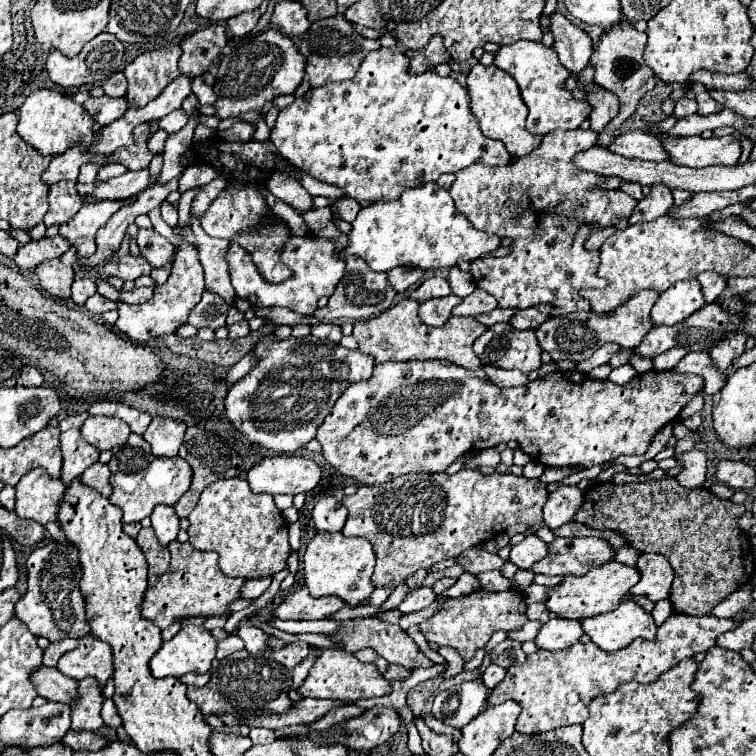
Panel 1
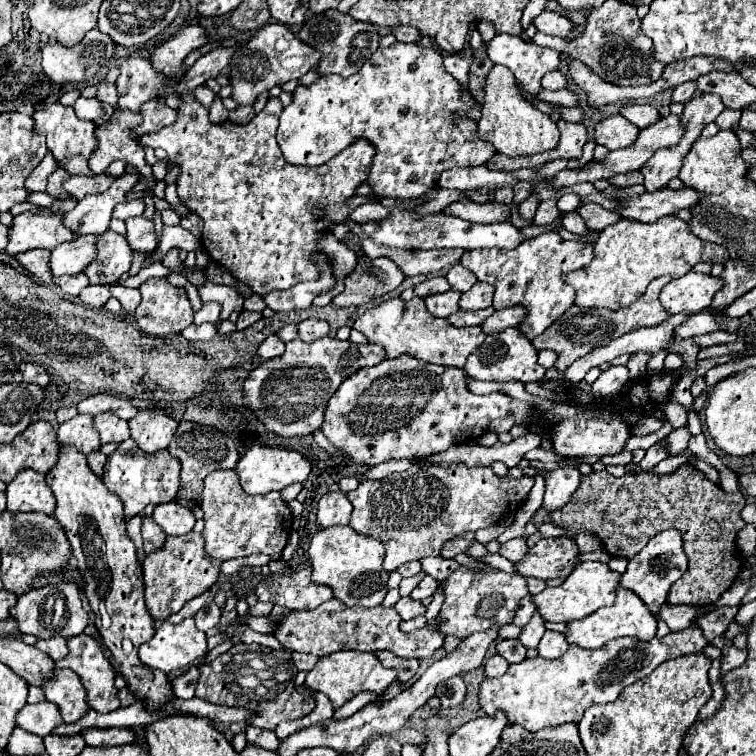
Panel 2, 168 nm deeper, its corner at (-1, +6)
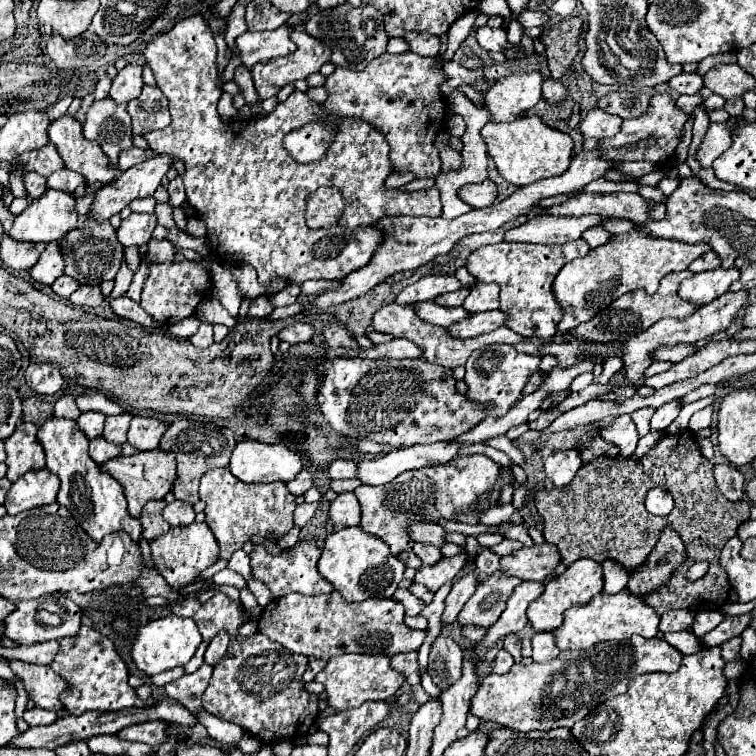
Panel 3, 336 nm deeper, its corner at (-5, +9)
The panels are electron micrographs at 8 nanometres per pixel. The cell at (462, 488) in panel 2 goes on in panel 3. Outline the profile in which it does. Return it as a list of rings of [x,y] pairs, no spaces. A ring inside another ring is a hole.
[[[471,454],[441,466],[409,470],[385,486],[363,484],[355,490],[355,496],[361,504],[361,528],[369,534],[377,534],[389,544],[391,554],[399,556],[401,550],[413,548],[413,540],[409,540],[409,526],[413,526],[413,522],[435,524],[445,518],[465,524],[479,524],[479,518],[485,510],[473,512],[473,506],[481,494],[489,494],[489,490],[493,490],[499,476],[501,466],[495,464],[489,456]]]

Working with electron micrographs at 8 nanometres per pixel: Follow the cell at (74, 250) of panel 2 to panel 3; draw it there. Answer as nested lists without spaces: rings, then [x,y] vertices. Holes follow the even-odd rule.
[[[51,242],[47,244],[39,262],[31,268],[31,276],[37,282],[53,284],[59,276],[63,276],[63,270],[65,270],[65,262],[61,258],[61,248],[57,246],[57,242]]]

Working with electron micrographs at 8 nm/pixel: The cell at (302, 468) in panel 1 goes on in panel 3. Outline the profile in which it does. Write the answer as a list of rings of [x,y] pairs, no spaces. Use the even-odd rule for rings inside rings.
[[[257,440],[239,442],[231,454],[229,470],[247,484],[289,482],[301,470],[301,458],[283,444],[263,444]]]

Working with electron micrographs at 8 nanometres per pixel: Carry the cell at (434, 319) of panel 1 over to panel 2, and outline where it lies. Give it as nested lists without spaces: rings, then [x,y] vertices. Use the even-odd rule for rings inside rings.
[[[451,289],[451,291],[439,293],[439,295],[425,297],[425,305],[427,305],[427,311],[433,313],[435,317],[449,317],[451,313],[459,311],[459,307],[457,307],[459,297],[461,297],[461,293]]]

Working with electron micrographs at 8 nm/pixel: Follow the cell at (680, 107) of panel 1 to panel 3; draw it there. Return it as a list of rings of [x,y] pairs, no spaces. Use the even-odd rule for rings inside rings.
[[[681,72],[679,76],[673,76],[669,80],[669,86],[679,94],[697,94],[703,88],[703,78],[695,72],[693,74]]]

